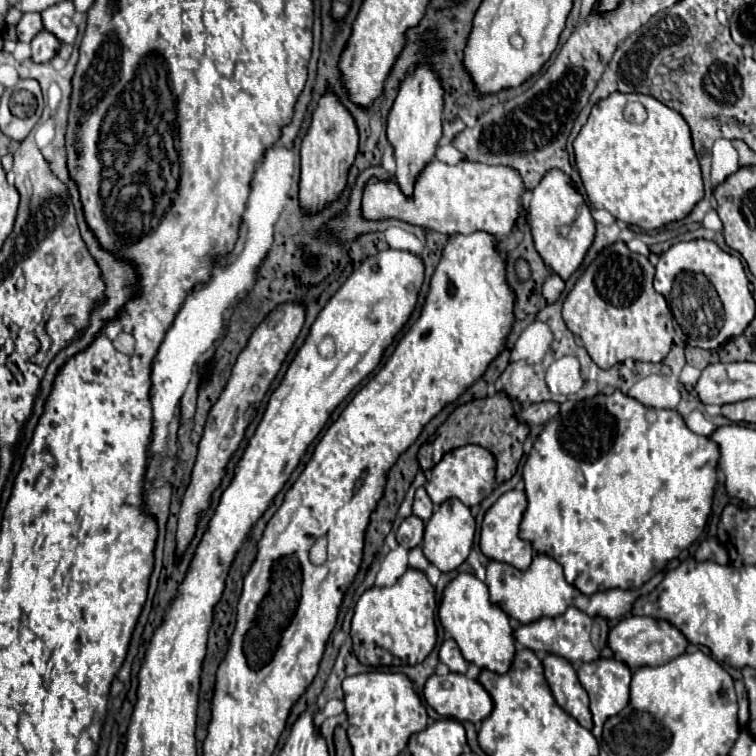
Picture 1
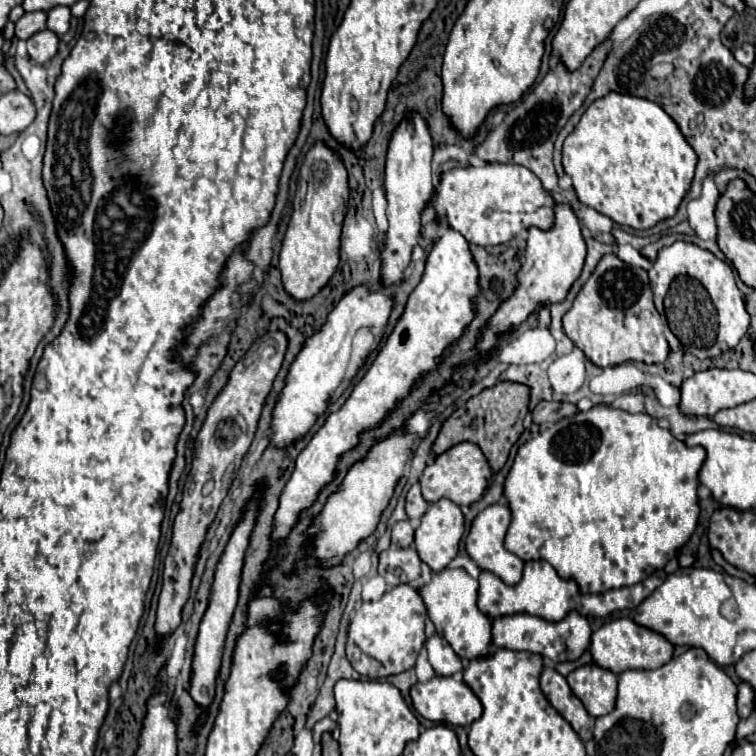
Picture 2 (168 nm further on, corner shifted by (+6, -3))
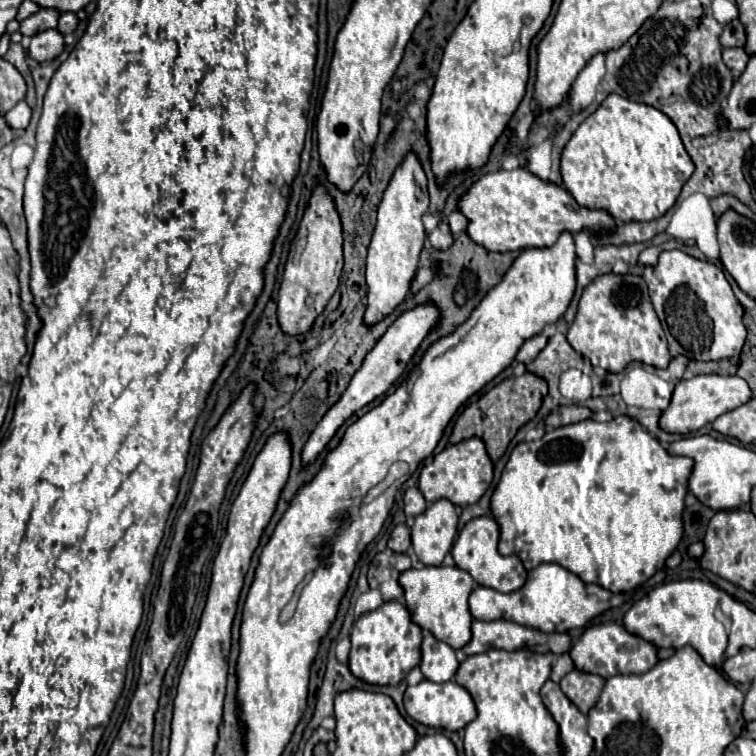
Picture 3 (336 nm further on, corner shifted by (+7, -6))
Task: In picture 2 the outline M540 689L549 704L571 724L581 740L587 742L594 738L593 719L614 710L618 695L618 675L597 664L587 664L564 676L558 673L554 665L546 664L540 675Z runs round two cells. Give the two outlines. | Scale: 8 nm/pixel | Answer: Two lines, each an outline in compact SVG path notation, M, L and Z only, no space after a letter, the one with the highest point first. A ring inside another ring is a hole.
M554 665L544 666L540 675L540 689L549 704L571 724L583 742L594 738L592 715L569 688L566 676L558 673Z
M597 664L571 671L567 683L592 718L612 713L618 695L618 675Z

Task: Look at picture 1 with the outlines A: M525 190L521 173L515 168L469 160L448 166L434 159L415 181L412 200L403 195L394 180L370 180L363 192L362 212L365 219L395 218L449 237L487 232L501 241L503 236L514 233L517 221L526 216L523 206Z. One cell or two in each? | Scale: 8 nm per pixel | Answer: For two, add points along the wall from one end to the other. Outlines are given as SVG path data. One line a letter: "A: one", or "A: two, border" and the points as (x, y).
A: one

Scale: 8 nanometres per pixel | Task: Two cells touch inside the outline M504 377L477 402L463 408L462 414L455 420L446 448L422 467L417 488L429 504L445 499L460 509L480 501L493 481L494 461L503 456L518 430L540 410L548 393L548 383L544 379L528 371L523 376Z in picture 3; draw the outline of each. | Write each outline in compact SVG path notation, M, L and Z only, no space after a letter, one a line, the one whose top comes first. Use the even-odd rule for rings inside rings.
M526 371L523 376L504 376L505 379L488 390L474 404L463 408L462 414L455 420L454 431L449 443L457 444L472 436L478 436L485 443L486 451L492 461L497 461L507 451L510 441L526 423L536 416L542 400L548 393L548 383L538 375Z
M478 436L461 440L457 444L448 443L444 450L432 457L432 460L425 462L417 488L429 504L442 499L449 500L458 509L476 504L493 481L493 463L486 451L485 443Z

